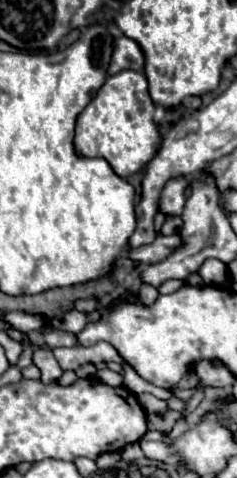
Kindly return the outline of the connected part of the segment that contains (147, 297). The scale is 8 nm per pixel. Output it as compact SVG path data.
M141 283L139 285L139 299L145 303L145 305L151 305L153 303L153 299L157 299L157 289L153 287L153 285L149 285L149 283Z

